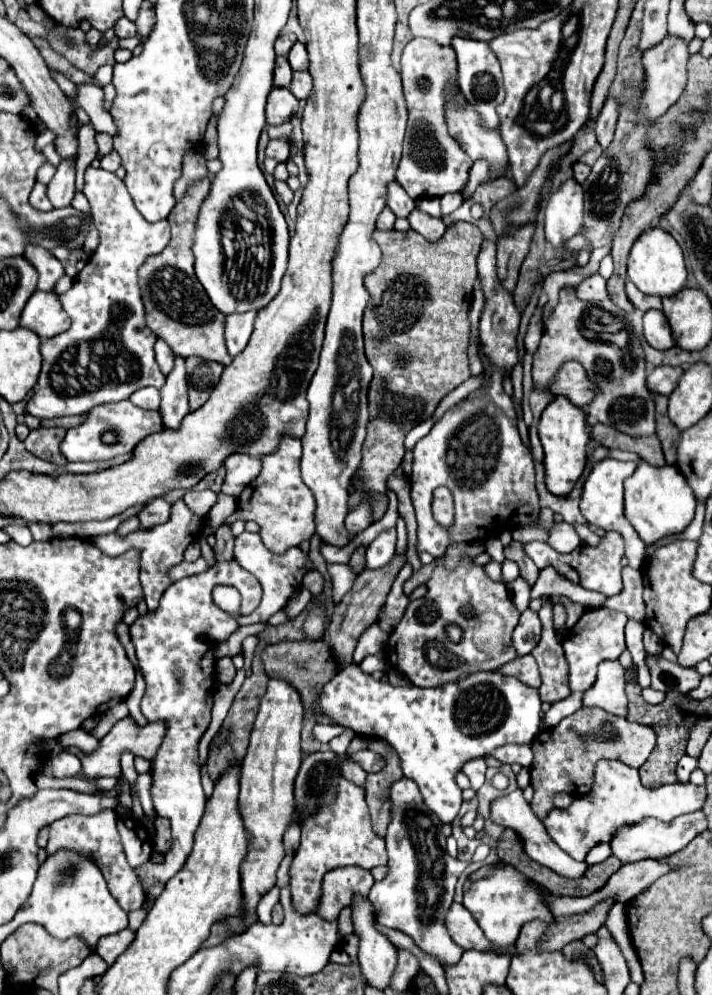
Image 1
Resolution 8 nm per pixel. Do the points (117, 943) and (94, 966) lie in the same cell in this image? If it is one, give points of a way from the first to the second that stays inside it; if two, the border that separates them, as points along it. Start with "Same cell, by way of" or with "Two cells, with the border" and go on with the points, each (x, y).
Two cells, with the border (94, 950), (109, 965)

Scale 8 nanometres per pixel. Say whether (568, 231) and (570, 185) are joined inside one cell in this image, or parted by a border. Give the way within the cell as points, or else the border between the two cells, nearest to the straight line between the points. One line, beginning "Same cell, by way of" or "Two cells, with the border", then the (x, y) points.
Same cell, by way of (563, 214)

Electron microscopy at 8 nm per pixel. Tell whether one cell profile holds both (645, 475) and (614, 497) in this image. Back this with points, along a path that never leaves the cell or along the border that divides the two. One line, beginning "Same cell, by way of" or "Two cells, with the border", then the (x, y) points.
Two cells, with the border (637, 463), (633, 476), (624, 482), (624, 514), (645, 545)

